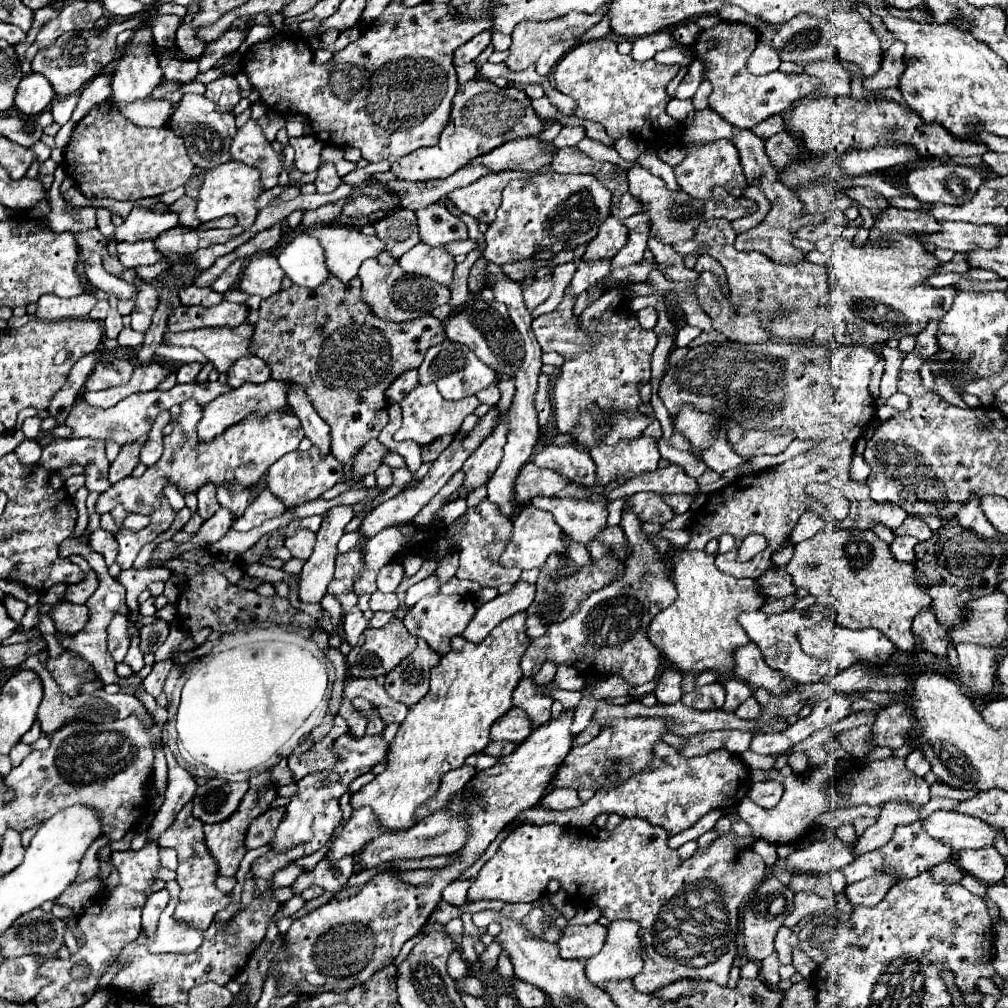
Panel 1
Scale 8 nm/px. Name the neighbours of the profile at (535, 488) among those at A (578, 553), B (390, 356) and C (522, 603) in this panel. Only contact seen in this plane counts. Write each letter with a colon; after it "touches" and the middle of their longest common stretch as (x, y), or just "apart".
A: apart
B: apart
C: apart

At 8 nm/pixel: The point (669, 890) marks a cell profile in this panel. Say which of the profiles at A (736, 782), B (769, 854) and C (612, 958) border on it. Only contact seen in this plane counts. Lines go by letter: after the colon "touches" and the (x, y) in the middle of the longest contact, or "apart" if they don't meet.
A: touches (551, 822)
B: touches (760, 856)
C: touches (639, 941)

